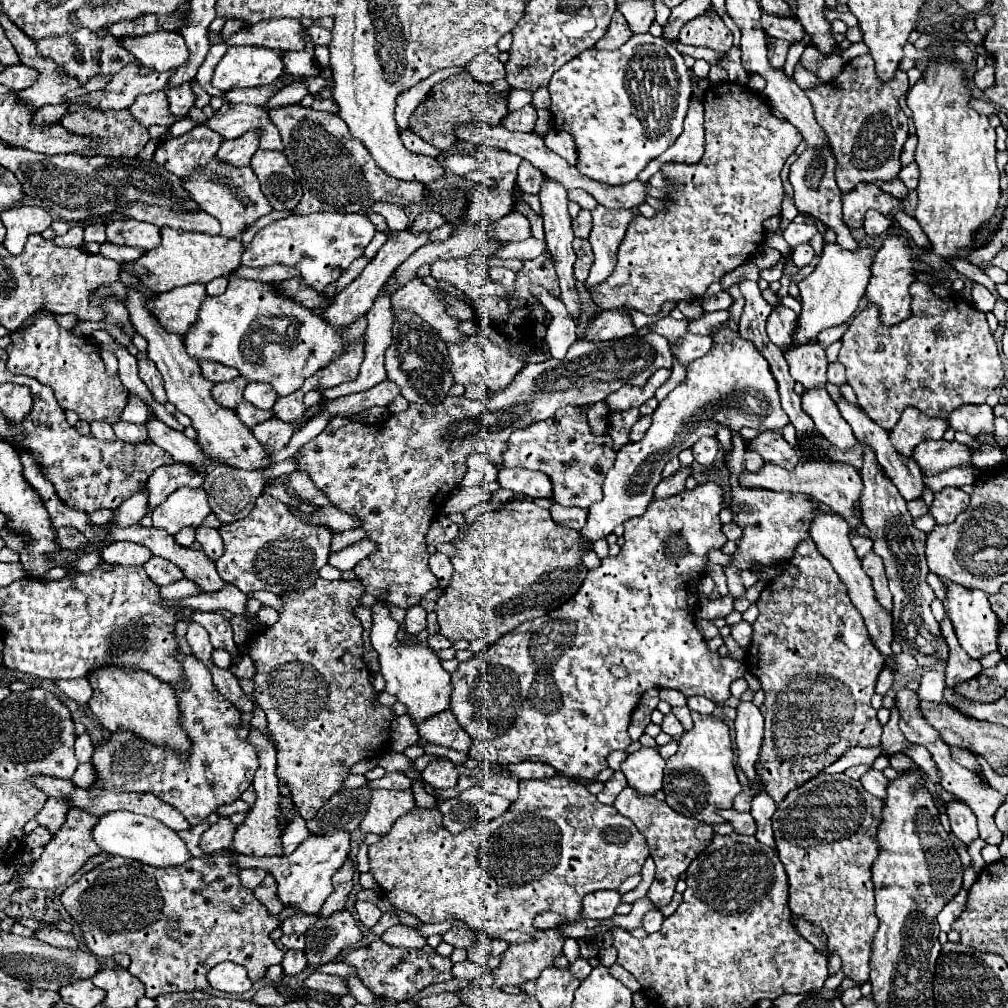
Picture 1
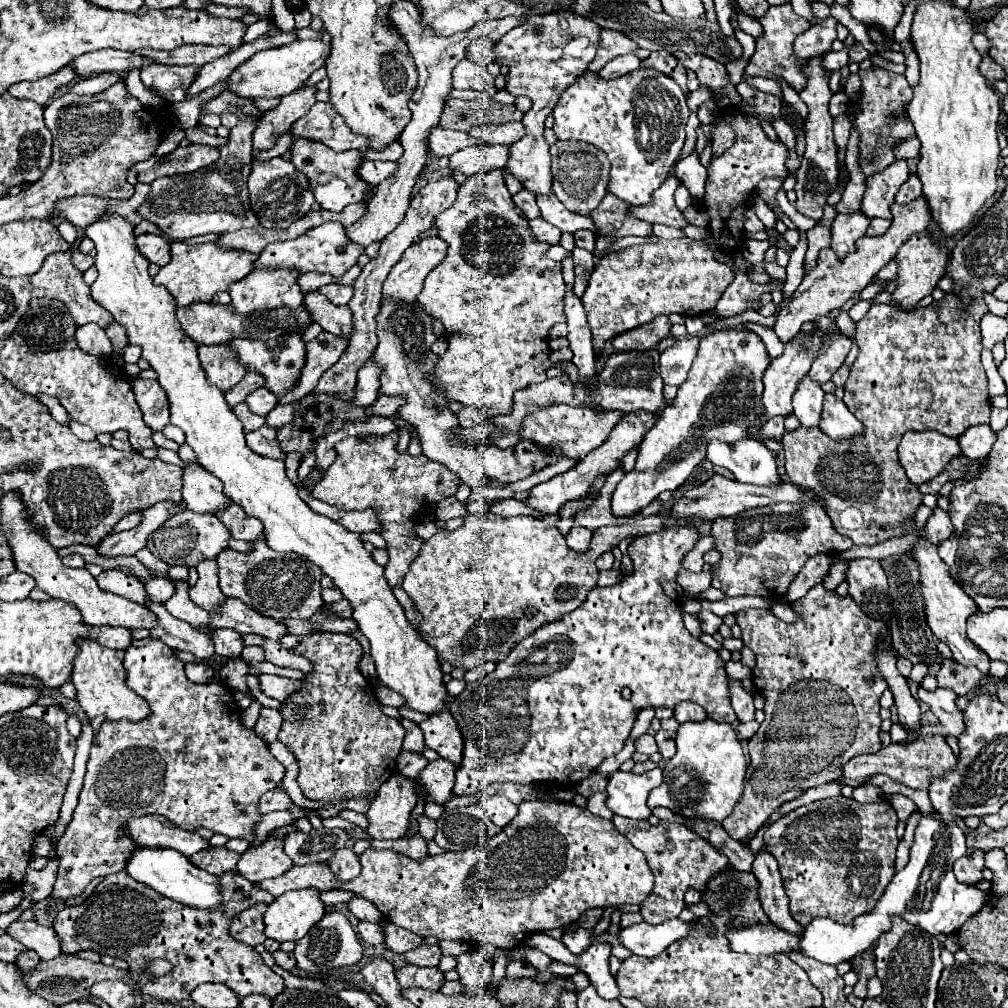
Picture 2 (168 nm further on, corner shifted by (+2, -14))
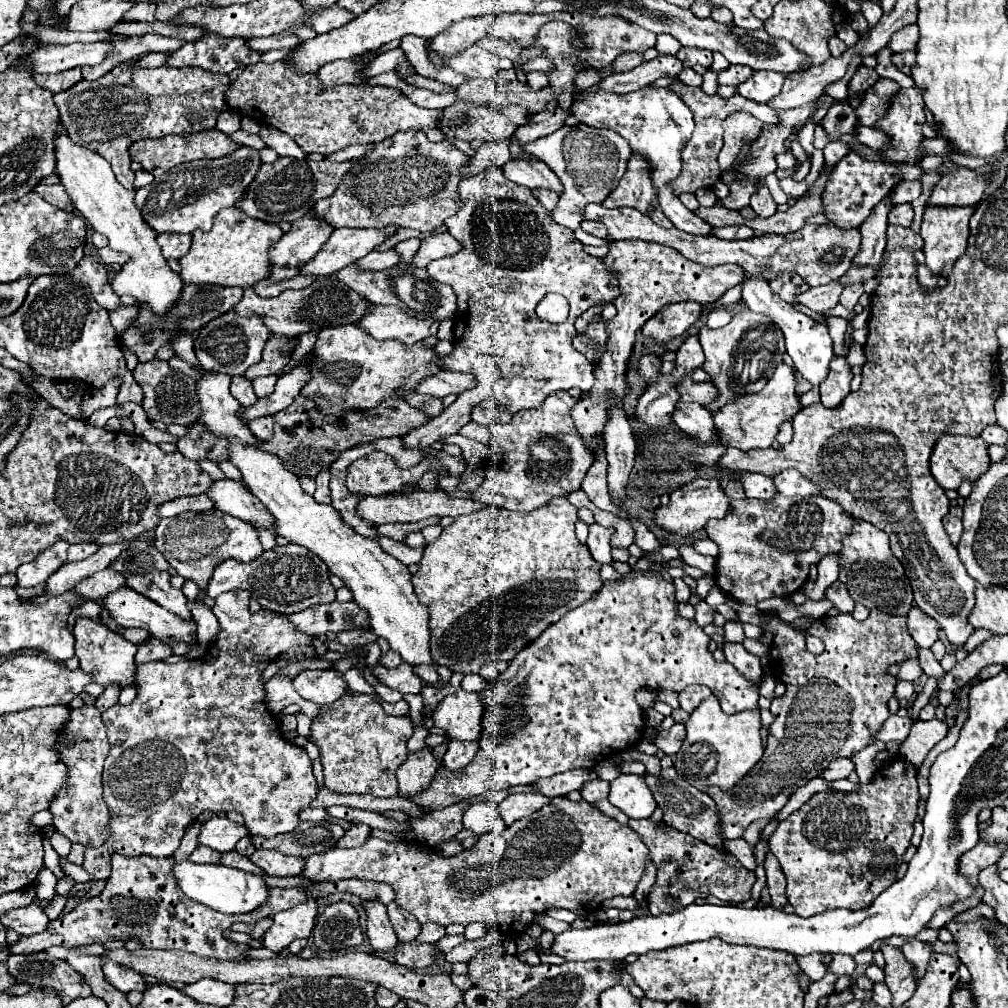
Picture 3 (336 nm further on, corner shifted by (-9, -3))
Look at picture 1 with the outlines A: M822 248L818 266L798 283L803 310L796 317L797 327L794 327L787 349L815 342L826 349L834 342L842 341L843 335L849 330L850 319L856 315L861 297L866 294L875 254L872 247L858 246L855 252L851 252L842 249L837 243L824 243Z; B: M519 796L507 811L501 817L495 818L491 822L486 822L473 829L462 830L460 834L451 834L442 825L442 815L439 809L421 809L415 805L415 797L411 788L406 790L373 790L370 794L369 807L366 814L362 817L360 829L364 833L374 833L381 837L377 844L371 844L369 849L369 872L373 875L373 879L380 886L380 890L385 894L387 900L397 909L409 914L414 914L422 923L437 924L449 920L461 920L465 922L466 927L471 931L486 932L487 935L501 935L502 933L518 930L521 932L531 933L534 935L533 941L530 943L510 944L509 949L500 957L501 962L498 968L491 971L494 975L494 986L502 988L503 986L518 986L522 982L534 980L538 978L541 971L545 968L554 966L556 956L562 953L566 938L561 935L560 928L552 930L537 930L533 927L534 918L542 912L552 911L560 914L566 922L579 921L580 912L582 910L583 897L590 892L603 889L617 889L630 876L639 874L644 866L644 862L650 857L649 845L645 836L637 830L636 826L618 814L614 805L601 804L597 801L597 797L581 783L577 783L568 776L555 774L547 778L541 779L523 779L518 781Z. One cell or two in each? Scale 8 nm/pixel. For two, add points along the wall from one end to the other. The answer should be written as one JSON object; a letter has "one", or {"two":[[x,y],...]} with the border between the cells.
{"A":{"two":[[849,321],[823,329],[817,335],[816,341]]},"B":{"two":[[415,807],[404,813],[380,836]]}}

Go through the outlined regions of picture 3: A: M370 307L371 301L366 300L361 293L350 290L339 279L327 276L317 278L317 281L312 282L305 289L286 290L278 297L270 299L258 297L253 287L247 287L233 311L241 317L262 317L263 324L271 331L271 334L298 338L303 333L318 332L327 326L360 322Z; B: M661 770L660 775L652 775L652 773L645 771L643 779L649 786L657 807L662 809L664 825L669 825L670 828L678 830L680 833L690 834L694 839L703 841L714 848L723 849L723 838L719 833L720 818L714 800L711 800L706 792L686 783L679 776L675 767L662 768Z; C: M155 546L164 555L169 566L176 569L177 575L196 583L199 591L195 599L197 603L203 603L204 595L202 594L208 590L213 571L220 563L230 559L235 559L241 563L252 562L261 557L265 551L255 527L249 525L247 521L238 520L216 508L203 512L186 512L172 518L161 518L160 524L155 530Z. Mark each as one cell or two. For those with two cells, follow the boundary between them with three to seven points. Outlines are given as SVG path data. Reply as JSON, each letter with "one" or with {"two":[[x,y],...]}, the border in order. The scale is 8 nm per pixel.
{"A":"one","B":"one","C":"one"}

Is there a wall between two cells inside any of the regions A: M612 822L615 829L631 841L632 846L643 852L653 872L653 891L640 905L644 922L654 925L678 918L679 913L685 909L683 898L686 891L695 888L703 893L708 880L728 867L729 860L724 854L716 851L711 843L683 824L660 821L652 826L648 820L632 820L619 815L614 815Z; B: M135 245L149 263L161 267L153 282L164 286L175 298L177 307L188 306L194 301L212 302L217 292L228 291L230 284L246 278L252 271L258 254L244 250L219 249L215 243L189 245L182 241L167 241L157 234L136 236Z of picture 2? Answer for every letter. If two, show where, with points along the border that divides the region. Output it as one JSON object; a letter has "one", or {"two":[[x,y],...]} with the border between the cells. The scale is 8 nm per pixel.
{"A":"one","B":{"two":[[170,241],[169,260],[161,267]]}}

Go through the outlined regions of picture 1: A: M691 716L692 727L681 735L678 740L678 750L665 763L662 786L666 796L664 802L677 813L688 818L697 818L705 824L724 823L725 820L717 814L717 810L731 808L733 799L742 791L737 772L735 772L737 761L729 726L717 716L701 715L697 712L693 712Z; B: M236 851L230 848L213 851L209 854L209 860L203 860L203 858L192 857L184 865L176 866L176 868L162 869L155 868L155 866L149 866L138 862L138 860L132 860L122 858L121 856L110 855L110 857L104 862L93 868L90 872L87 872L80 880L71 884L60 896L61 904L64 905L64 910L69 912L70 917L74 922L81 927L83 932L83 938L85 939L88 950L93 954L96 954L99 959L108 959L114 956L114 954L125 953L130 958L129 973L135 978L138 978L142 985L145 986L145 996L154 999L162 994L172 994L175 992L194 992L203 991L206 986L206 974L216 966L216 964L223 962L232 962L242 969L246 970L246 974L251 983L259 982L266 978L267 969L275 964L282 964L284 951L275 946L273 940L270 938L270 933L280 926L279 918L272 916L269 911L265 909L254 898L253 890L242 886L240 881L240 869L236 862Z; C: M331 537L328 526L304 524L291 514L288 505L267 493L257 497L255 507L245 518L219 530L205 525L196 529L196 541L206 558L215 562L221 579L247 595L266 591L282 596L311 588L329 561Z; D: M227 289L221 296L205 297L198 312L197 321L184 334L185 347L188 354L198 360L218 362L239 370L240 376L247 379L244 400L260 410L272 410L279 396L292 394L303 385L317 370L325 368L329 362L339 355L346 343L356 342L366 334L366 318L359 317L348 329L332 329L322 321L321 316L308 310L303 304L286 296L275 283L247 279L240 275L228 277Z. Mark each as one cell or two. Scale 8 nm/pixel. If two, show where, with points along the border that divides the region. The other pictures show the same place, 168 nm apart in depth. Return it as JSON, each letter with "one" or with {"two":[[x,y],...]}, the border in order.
{"A":"one","B":"one","C":{"two":[[218,530],[223,543],[223,553],[215,562]]},"D":{"two":[[248,382],[262,381],[268,383],[279,395]]}}

